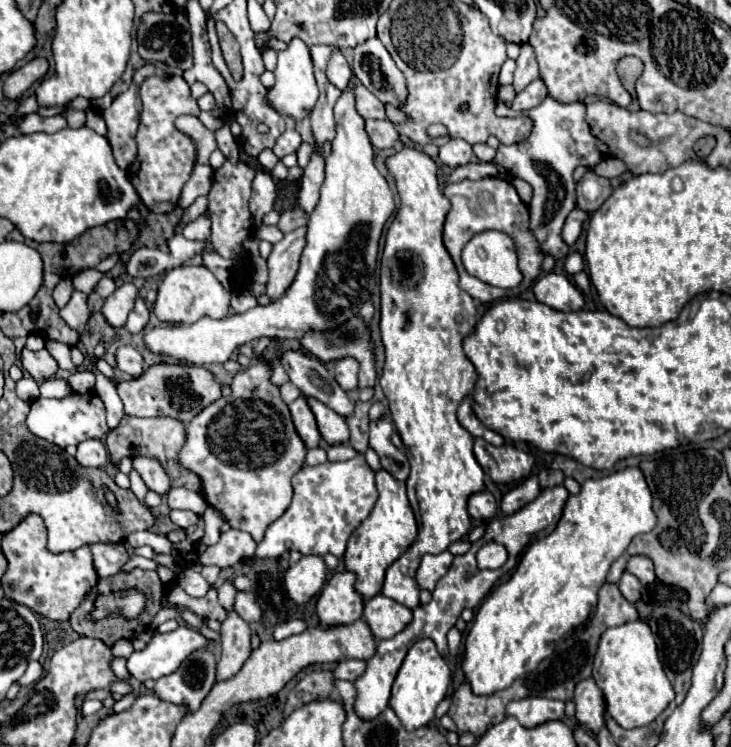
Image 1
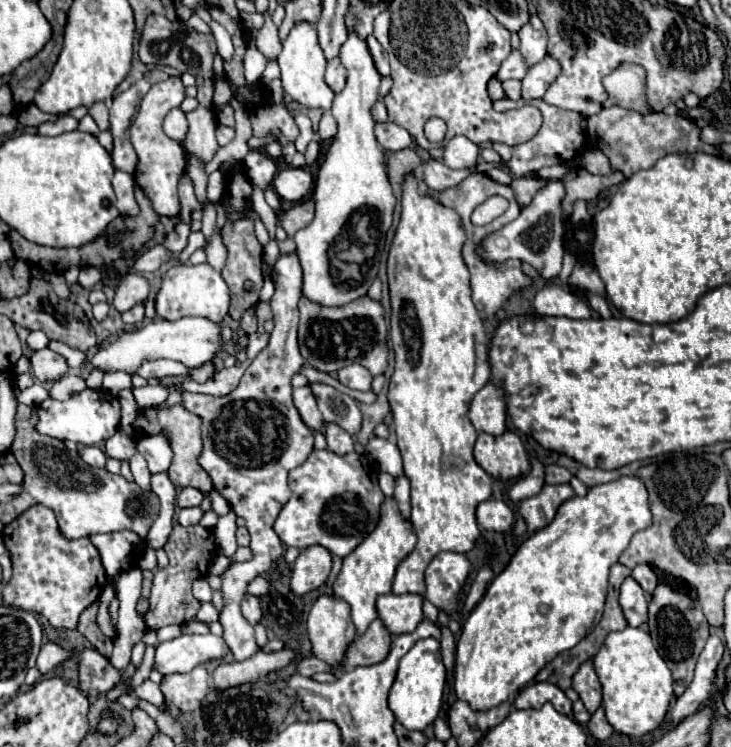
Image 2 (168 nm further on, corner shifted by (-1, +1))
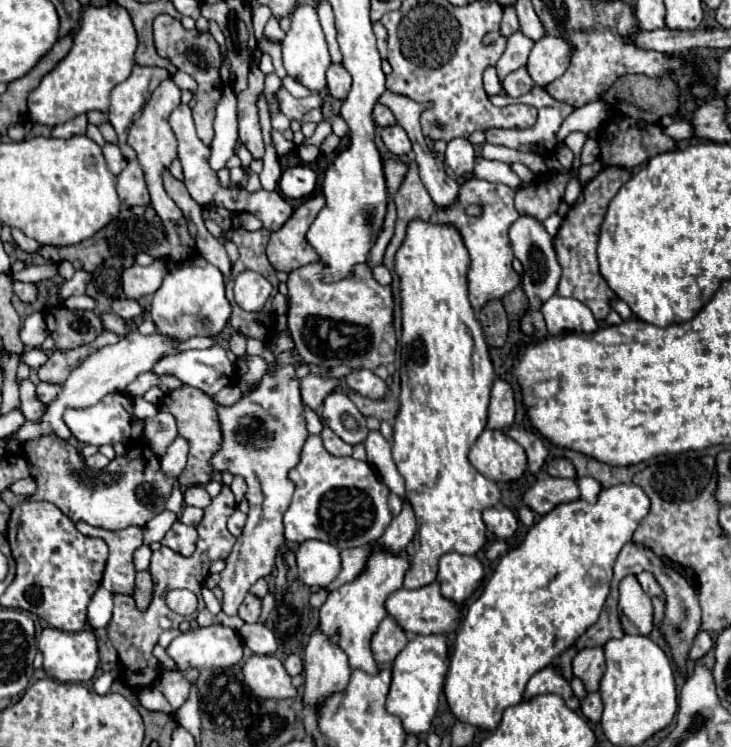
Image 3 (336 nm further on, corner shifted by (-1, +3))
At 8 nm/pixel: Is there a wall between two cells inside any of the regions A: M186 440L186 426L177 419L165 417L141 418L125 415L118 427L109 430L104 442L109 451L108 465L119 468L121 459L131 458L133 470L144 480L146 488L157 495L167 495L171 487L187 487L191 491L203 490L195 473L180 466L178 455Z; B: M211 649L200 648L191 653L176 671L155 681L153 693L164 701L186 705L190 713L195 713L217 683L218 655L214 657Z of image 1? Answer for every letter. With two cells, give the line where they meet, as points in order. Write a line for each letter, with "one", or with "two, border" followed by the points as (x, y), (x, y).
A: two, border (132, 459), (136, 456), (154, 458), (167, 475), (171, 486)
B: one

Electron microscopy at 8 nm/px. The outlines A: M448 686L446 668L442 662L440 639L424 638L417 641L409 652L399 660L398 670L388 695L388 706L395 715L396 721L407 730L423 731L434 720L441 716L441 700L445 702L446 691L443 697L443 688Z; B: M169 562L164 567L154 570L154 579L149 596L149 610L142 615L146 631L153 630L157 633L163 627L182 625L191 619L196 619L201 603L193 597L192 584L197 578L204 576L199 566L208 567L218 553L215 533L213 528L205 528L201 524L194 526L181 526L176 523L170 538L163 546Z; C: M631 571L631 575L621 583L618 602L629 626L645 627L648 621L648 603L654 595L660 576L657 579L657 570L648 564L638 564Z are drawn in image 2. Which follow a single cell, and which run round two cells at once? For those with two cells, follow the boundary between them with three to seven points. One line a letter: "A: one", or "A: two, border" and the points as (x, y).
A: one
B: one
C: two, border (630, 576), (637, 582), (648, 600)

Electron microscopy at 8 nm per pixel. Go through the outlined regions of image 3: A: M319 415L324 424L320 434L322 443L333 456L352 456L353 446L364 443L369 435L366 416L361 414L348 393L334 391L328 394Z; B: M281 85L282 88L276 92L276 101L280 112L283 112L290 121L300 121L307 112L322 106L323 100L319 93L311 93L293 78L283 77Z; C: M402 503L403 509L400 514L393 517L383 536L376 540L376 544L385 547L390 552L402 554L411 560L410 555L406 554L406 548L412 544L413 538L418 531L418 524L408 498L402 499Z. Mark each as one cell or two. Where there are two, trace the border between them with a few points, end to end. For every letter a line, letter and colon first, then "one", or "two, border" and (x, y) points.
A: two, border (324, 427), (330, 427), (352, 446)
B: two, border (282, 88), (284, 87), (295, 97), (302, 97), (311, 93)
C: one

